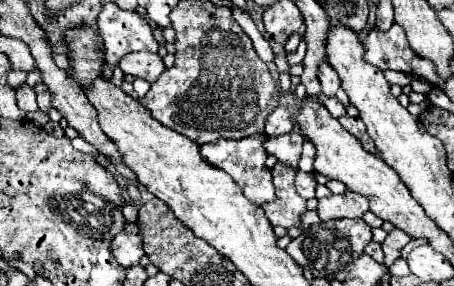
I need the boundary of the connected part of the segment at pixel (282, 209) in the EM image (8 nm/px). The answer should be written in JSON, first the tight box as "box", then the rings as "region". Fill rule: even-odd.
{"box":[261,164,307,228],"region":[[[277,164],[271,174],[273,174],[273,186],[275,186],[275,200],[265,202],[261,206],[265,210],[265,216],[273,226],[299,228],[301,216],[307,212],[305,208],[307,200],[295,192],[295,184],[293,184],[295,170]]]}

